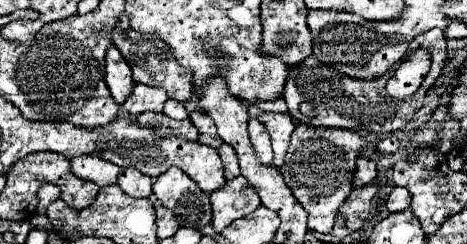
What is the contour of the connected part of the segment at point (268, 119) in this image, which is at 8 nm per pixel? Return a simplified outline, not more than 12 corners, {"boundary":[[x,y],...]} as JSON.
{"boundary":[[262,113],[272,137],[274,165],[286,163],[294,121],[290,115]]}

